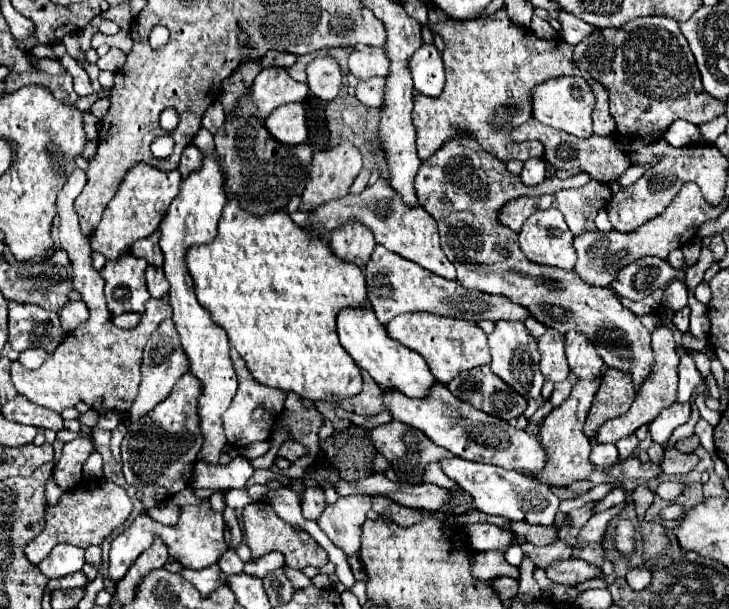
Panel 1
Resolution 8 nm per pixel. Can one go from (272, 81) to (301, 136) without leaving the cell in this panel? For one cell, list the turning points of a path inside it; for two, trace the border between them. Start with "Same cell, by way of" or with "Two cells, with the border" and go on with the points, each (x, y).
Two cells, with the border (264, 121), (268, 118), (268, 115), (271, 114), (273, 110), (276, 110), (279, 106), (282, 106), (283, 104), (303, 103)

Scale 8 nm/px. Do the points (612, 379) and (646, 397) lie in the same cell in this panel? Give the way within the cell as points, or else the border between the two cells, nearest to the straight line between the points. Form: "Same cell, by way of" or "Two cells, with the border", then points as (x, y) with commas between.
Two cells, with the border (591, 440), (605, 422), (623, 416), (623, 414), (626, 414), (631, 409), (637, 397), (637, 391)

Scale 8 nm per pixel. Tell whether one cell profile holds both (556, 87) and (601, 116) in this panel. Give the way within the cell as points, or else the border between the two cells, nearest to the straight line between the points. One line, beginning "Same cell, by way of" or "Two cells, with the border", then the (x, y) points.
Two cells, with the border (591, 80), (590, 85), (591, 88), (594, 90), (596, 96), (595, 109), (592, 113), (594, 133)

